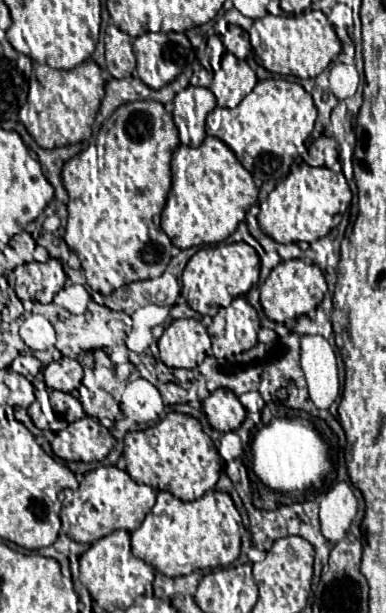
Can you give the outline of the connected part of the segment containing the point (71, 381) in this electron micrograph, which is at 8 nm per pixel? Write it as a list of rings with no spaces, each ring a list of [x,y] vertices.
[[[61,358],[57,362],[51,362],[45,370],[45,384],[51,390],[61,390],[61,392],[73,392],[81,386],[83,378],[83,366],[73,360],[73,358]]]

